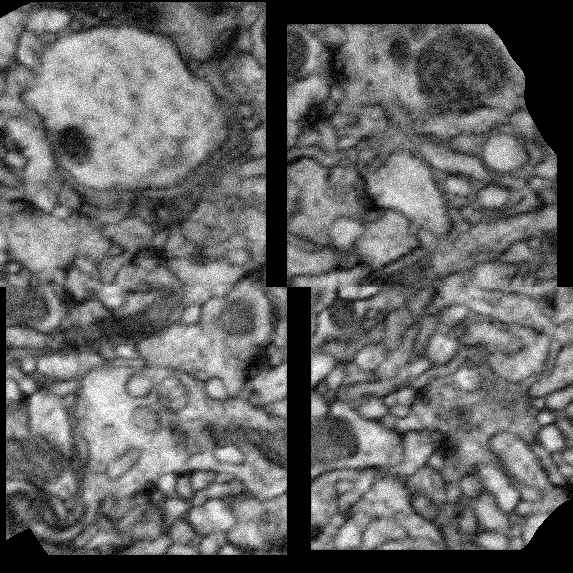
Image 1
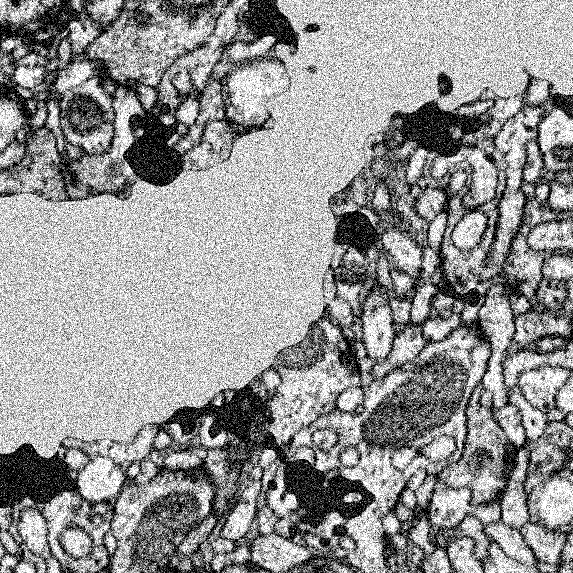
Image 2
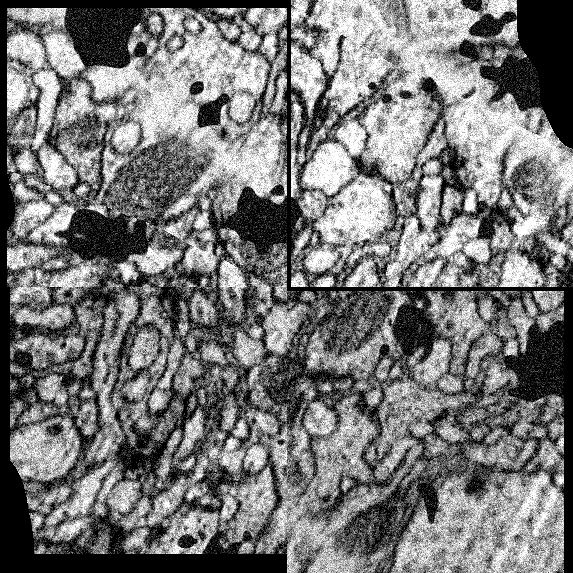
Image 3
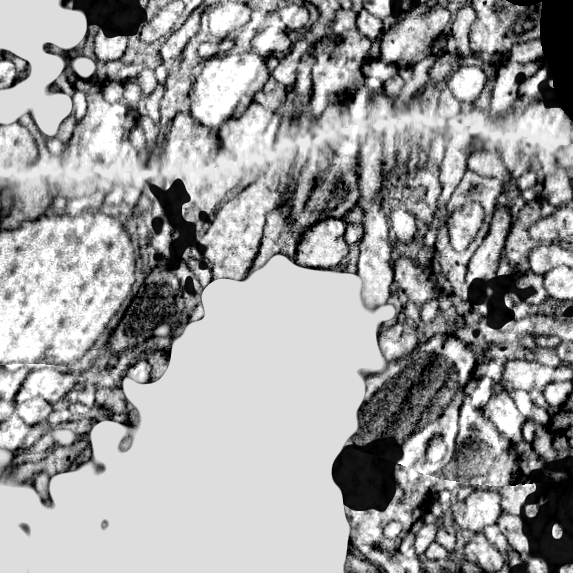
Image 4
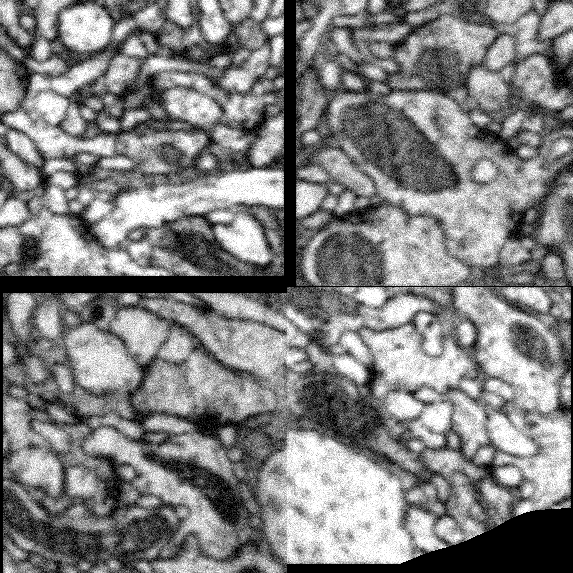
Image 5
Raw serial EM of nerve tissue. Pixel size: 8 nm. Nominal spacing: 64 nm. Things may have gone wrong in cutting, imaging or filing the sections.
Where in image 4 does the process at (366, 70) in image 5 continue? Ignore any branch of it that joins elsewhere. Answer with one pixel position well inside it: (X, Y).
(482, 396)

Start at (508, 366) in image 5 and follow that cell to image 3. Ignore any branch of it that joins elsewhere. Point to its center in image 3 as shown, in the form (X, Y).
(376, 320)

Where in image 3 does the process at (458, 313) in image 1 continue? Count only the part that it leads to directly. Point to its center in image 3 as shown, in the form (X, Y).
(193, 428)

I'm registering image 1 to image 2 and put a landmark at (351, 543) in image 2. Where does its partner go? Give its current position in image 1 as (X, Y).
(99, 469)

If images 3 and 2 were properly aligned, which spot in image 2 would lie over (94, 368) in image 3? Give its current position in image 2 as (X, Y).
(521, 212)

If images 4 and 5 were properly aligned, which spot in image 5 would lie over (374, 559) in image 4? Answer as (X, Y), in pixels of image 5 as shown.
(552, 181)

